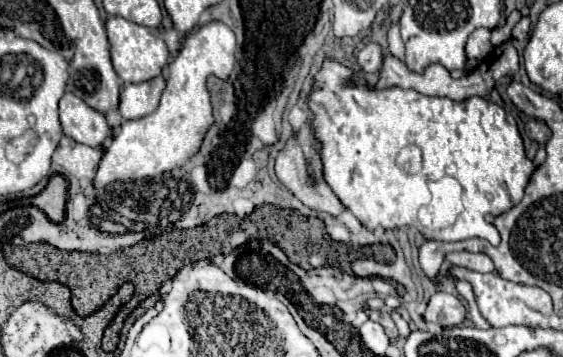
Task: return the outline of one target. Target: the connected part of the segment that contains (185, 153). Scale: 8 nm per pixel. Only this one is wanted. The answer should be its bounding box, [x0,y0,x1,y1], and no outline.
[93,21,235,189]

